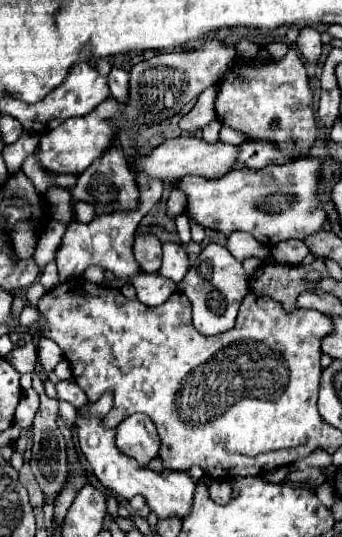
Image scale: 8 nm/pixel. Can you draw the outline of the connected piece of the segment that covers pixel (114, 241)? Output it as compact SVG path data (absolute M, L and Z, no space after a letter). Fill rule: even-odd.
M136 178L138 186L140 186L140 210L132 210L130 214L108 214L102 218L94 218L88 224L82 224L78 220L72 220L66 228L66 234L62 238L62 246L56 252L56 264L58 264L58 280L68 282L72 278L78 278L84 274L86 268L90 266L102 266L104 270L110 270L116 278L126 280L126 278L134 278L138 276L142 270L134 260L132 254L132 242L134 242L134 230L138 226L138 222L142 220L142 216L160 202L162 192L164 192L164 184L158 180L150 180L150 178Z

